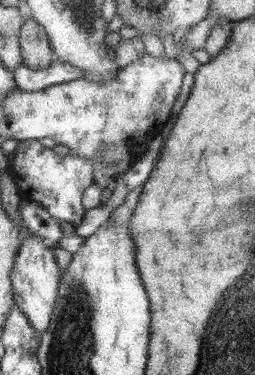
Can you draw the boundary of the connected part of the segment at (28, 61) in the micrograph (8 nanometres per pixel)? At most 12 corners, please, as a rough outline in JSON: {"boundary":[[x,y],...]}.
{"boundary":[[25,19],[19,43],[22,64],[47,69],[56,59],[46,29]]}

